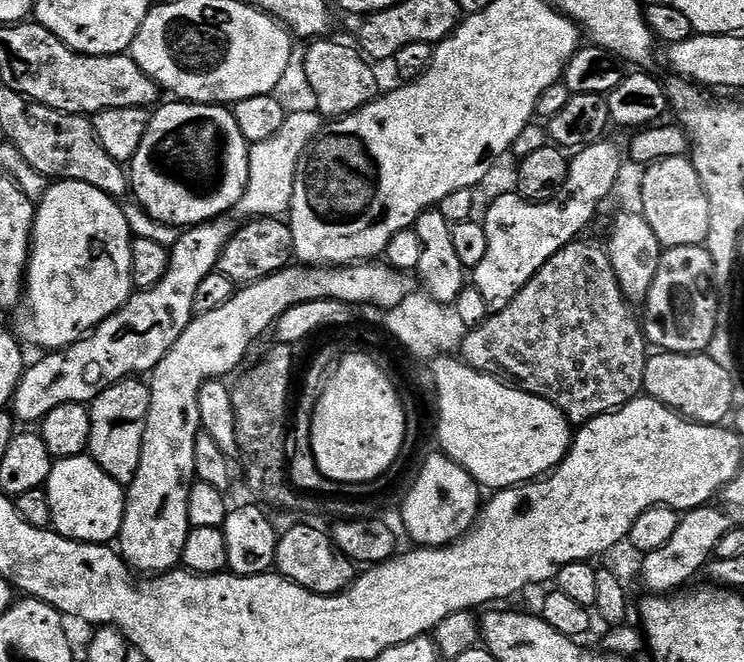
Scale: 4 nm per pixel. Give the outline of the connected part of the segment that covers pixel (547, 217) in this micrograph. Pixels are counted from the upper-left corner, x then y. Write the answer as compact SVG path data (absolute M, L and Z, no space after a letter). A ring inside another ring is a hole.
M605 138L589 148L579 149L571 157L568 166L568 181L564 193L547 204L533 204L519 194L500 196L482 216L486 230L486 255L471 273L471 283L486 298L486 306L492 312L501 312L519 294L522 286L558 254L596 216L600 203L612 192L620 176L622 152Z

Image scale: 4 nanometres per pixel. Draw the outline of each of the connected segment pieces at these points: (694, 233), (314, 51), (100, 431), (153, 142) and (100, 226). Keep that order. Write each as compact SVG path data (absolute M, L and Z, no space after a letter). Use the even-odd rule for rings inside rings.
M679 156L656 160L643 172L639 207L646 222L650 222L650 230L658 237L661 249L704 244L710 234L710 202L706 202L702 178L698 178L698 170L694 170L691 159Z
M320 38L307 45L302 67L312 90L318 98L318 112L324 118L339 118L356 112L379 95L378 78L375 68L357 47ZM332 116L332 117L328 117Z
M143 379L119 380L117 384L102 390L102 394L98 394L98 398L90 405L92 430L87 455L121 486L134 482L138 474L138 462L142 462L142 438L146 434L152 389L140 380Z
M161 103L151 113L146 138L130 165L130 190L150 218L187 230L235 209L248 185L250 145L227 107L171 103Z
M62 180L53 183L48 191L38 201L36 209L36 225L32 227L32 254L28 257L28 270L26 273L26 308L28 312L21 311L14 323L14 332L25 345L33 344L40 350L59 350L69 348L71 344L77 344L84 339L89 332L94 332L102 321L110 318L123 304L128 303L128 297L133 295L134 285L132 282L132 241L134 239L128 219L124 216L124 208L113 197L107 196L102 190L90 186L86 182L74 182Z

